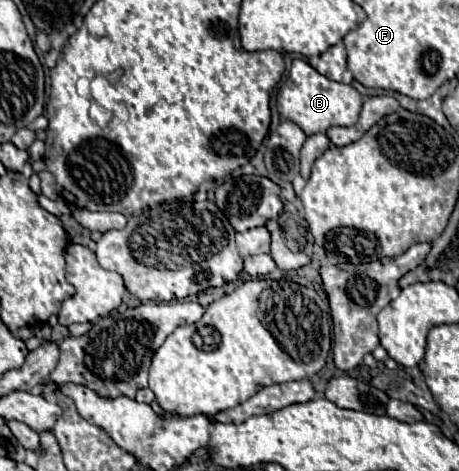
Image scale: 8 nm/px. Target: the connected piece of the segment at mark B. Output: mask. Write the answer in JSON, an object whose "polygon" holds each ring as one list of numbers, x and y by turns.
{"polygon":[[303,59,293,61,289,77,277,93,279,115,297,123,305,131,305,135,325,133,333,125,341,125,341,127,355,125,359,119,361,103,363,103,363,97,359,95,359,91,355,87,323,77]]}

